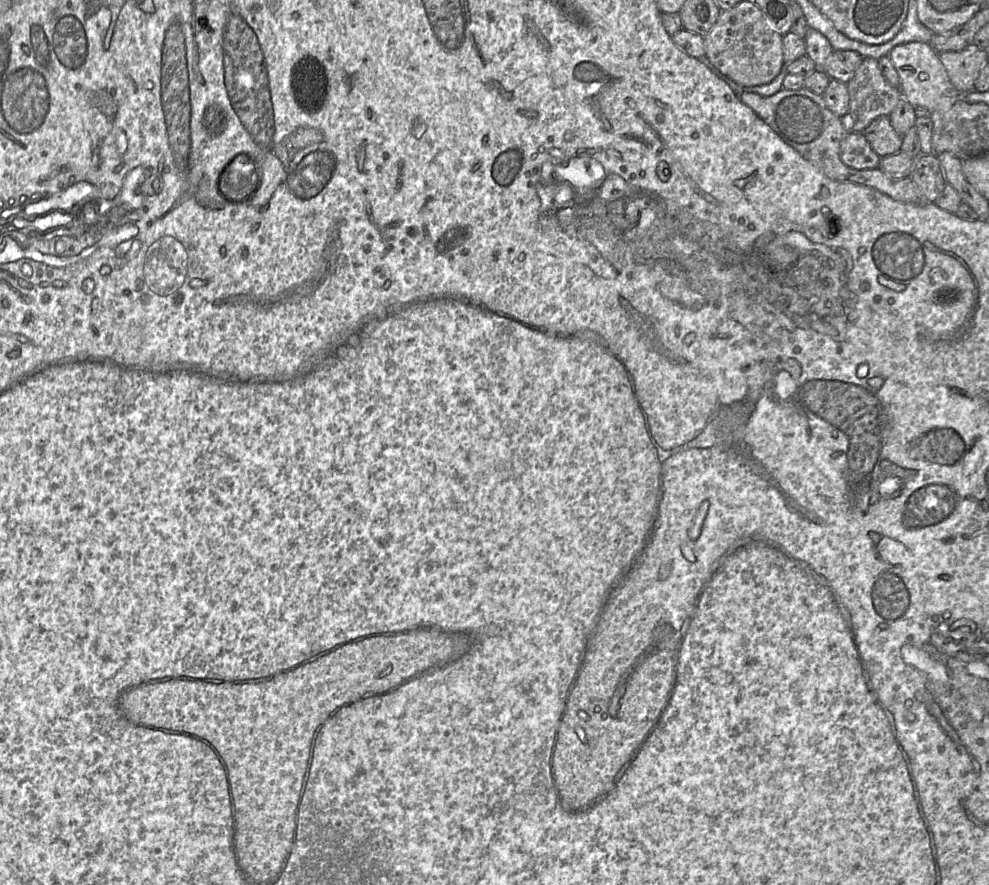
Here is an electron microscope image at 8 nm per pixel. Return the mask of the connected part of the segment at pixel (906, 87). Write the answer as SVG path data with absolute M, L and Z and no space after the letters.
M909 42L900 44L895 46L888 56L899 75L901 96L918 113L946 110L962 95L951 84L947 71L939 59L939 53L929 43Z

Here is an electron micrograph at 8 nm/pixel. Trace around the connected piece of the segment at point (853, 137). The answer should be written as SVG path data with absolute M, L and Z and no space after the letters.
M848 131L841 142L840 158L846 166L856 170L878 168L881 159L863 133L853 131Z

